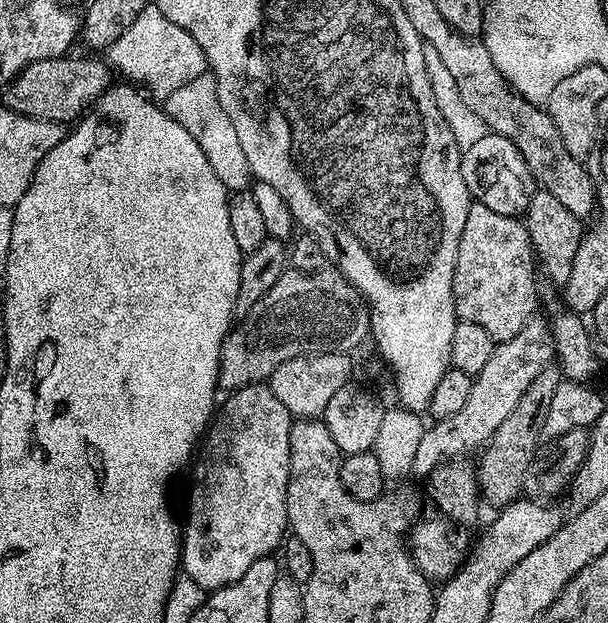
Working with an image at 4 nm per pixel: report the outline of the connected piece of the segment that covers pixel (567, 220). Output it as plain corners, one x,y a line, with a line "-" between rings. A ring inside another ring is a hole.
543,190
533,191
530,206
523,213
522,220
497,214
488,206
473,201
467,210
455,262
457,317
481,326
497,343
514,338
538,310
532,248
545,274
556,286
563,286
570,282
570,270
574,270
574,254
578,254
578,246
584,234
581,220
570,214
570,210
566,210
566,206
562,206
554,194
-
523,220
528,232
521,223

